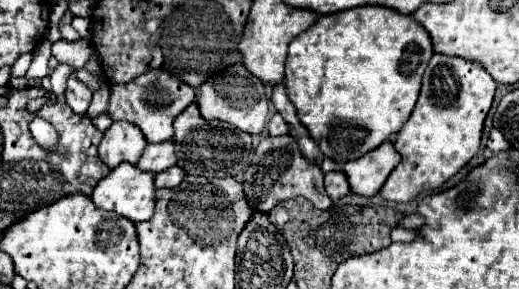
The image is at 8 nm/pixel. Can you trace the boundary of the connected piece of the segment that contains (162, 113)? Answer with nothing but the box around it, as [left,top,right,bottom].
[108,71,196,143]

